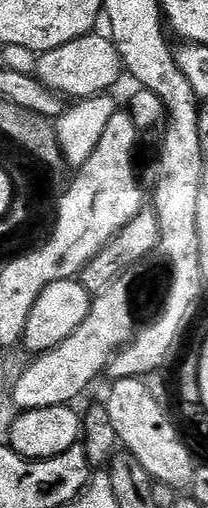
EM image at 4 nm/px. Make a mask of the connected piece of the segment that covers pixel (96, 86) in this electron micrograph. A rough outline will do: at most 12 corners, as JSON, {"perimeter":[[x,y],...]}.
{"perimeter":[[104,34],[39,53],[35,76],[73,101],[112,90],[122,62]]}

